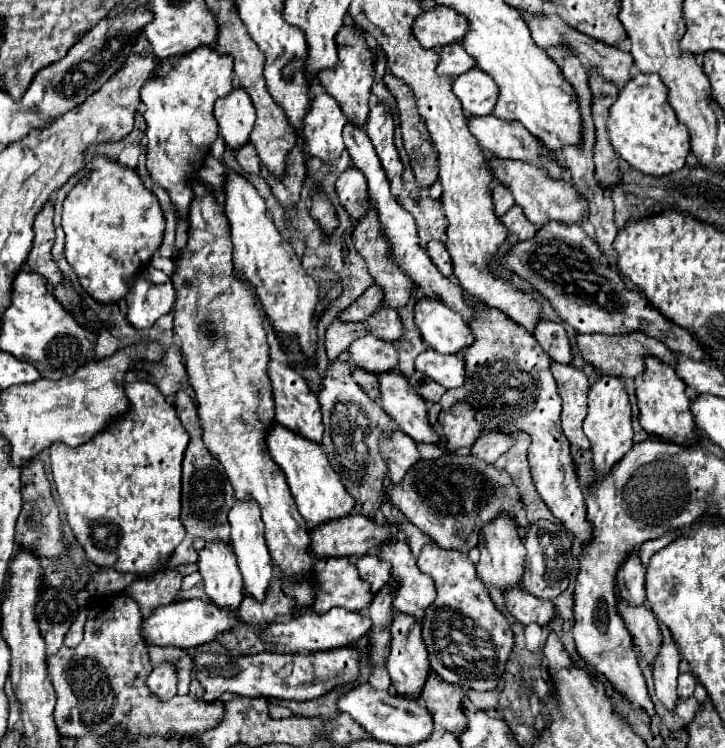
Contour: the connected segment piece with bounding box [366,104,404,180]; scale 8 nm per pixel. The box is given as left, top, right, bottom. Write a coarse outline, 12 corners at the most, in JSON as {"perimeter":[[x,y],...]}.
{"perimeter":[[372,104],[366,132],[388,180],[404,166],[394,146],[394,120]]}

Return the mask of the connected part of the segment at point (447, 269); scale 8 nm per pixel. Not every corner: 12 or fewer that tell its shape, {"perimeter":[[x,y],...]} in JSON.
{"perimeter":[[432,240],[426,244],[430,260],[446,278],[452,276],[452,260],[446,246]]}

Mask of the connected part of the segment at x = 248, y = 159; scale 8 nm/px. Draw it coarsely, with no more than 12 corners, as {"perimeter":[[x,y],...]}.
{"perimeter":[[250,142],[238,148],[236,160],[246,172],[260,172],[260,158]]}

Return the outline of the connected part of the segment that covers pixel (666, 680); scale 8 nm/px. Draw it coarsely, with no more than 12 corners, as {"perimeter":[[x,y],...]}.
{"perimeter":[[664,644],[654,668],[656,696],[676,710],[680,654]]}

